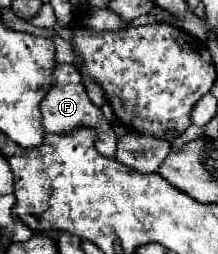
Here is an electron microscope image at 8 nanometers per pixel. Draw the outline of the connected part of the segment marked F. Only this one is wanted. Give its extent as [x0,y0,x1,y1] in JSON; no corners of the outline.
[41,64,117,158]

